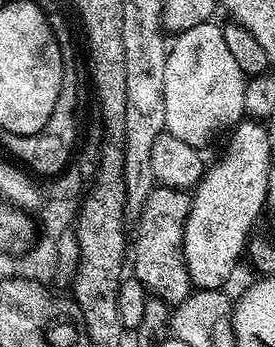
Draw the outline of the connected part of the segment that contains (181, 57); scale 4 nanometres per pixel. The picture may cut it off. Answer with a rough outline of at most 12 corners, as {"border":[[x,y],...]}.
{"border":[[213,21],[168,46],[165,128],[204,147],[246,116]]}

